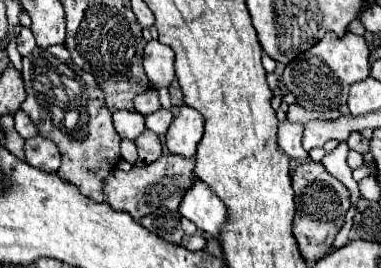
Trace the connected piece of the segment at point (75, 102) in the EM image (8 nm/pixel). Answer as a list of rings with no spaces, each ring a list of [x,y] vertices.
[[[53,45],[47,49],[35,47],[31,55],[23,57],[23,81],[27,99],[21,109],[35,123],[39,137],[53,141],[61,151],[57,175],[73,183],[85,197],[103,203],[103,183],[121,159],[121,137],[113,127],[111,111],[105,105],[105,93],[97,79],[71,61],[65,45]]]

